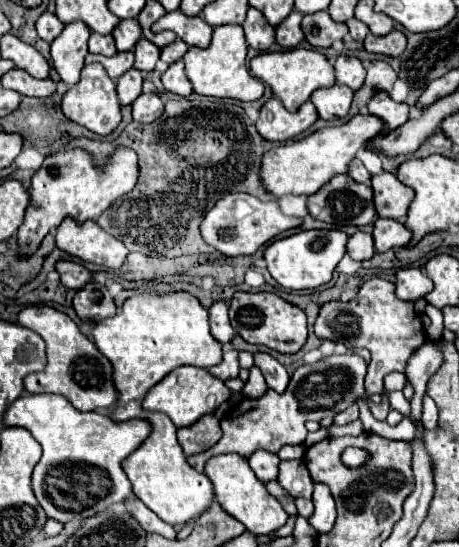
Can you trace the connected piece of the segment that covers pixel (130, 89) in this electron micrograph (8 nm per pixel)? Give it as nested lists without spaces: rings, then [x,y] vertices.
[[[131,68],[129,72],[125,72],[125,76],[117,78],[117,94],[121,104],[133,104],[133,100],[141,94],[141,72],[137,68]]]

